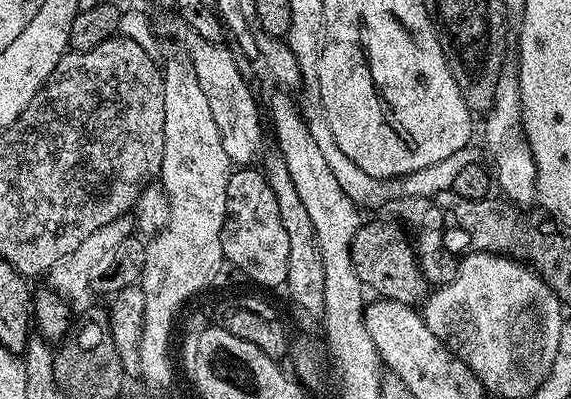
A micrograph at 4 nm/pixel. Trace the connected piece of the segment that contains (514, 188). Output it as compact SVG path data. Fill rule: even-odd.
M504 70L502 77L497 85L497 93L495 100L491 103L491 110L486 112L485 119L487 124L484 125L483 131L487 134L486 150L489 152L489 159L495 162L493 166L493 179L499 187L504 191L502 194L506 196L511 203L516 205L525 205L536 198L535 193L535 162L533 161L533 153L526 143L526 138L523 133L523 114L521 113L521 93L519 92L519 77L514 70Z

